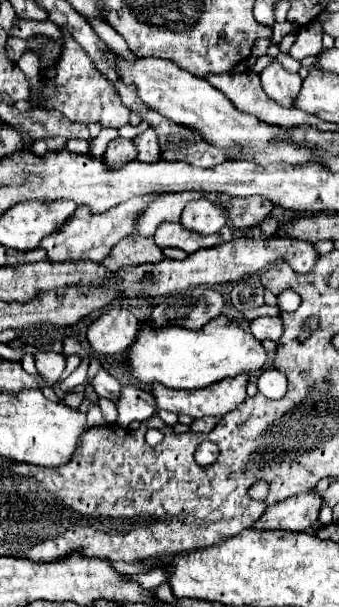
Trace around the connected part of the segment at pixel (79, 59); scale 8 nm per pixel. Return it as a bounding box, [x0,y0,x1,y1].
[40,29,126,129]

